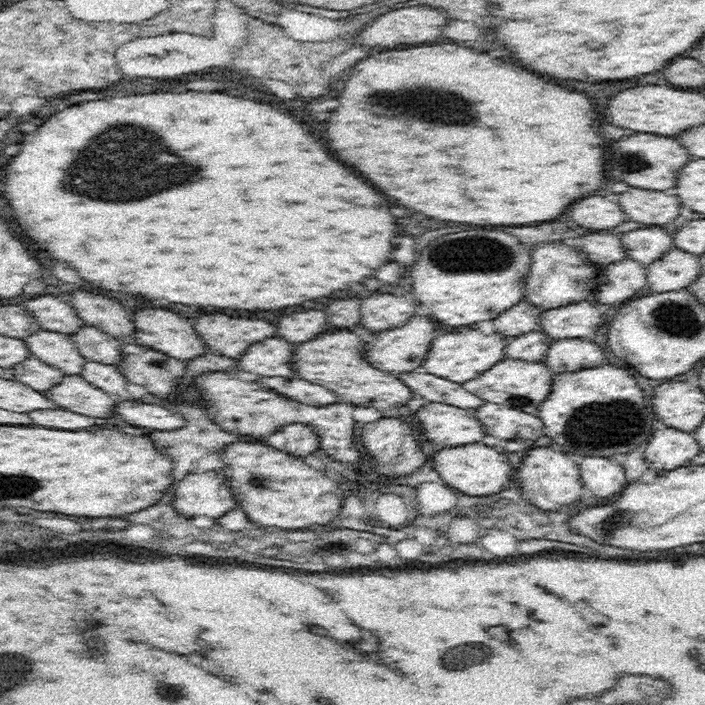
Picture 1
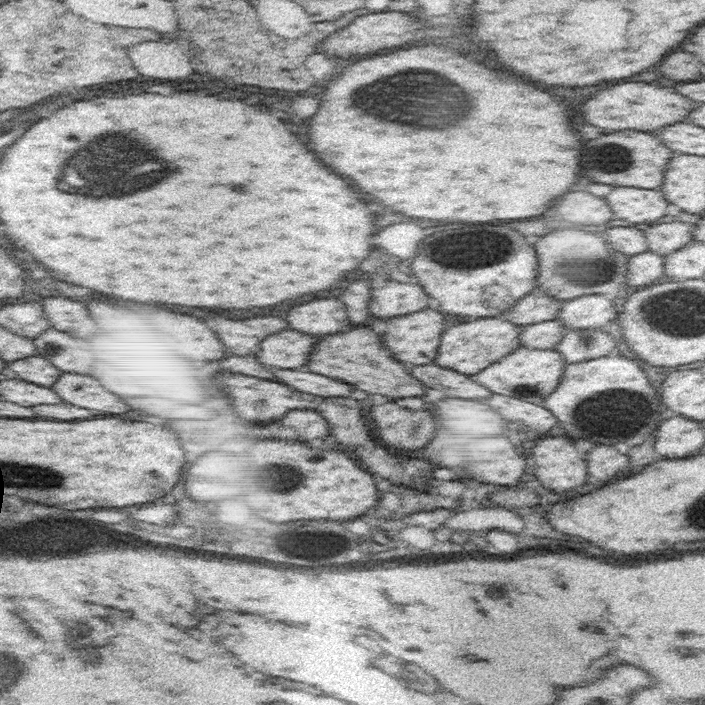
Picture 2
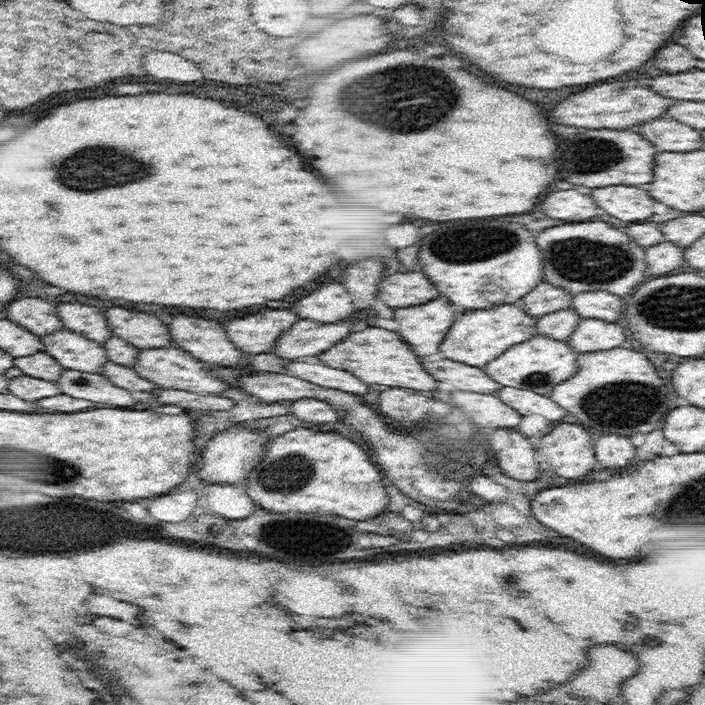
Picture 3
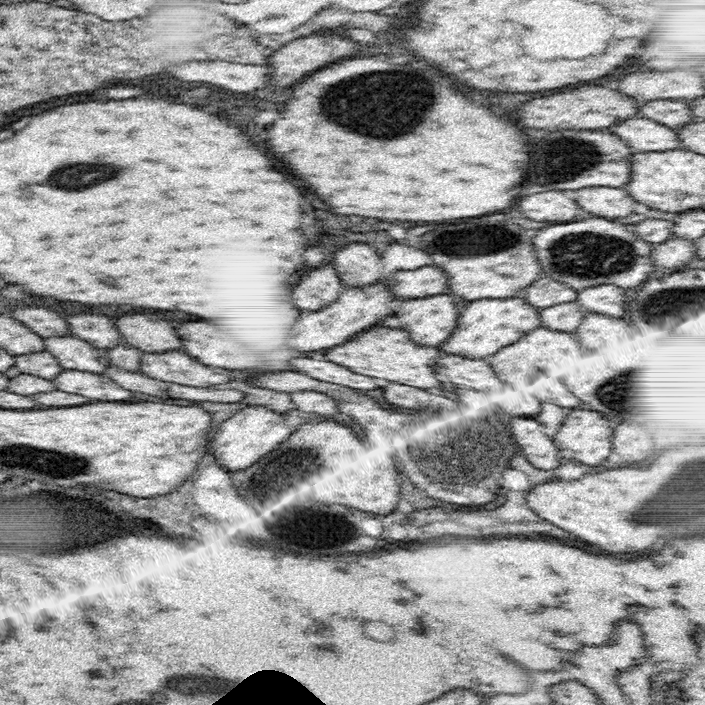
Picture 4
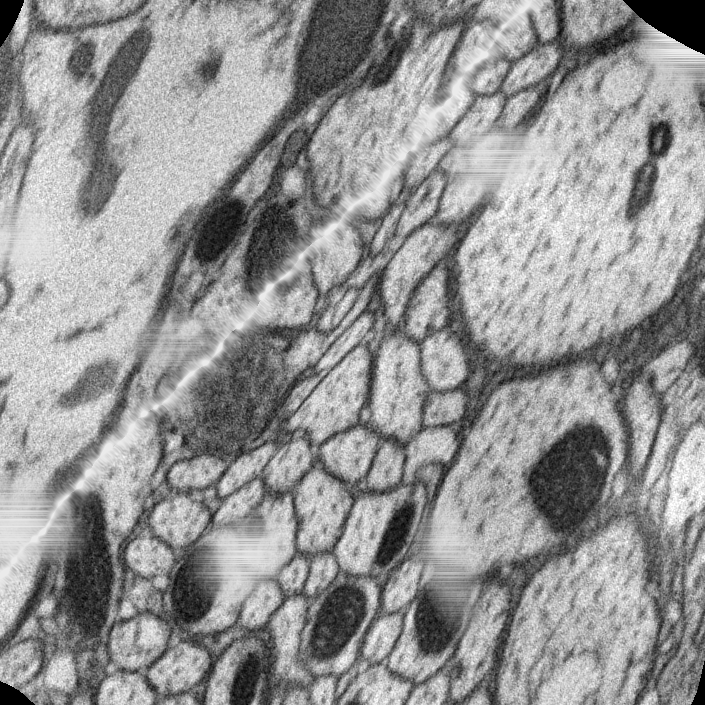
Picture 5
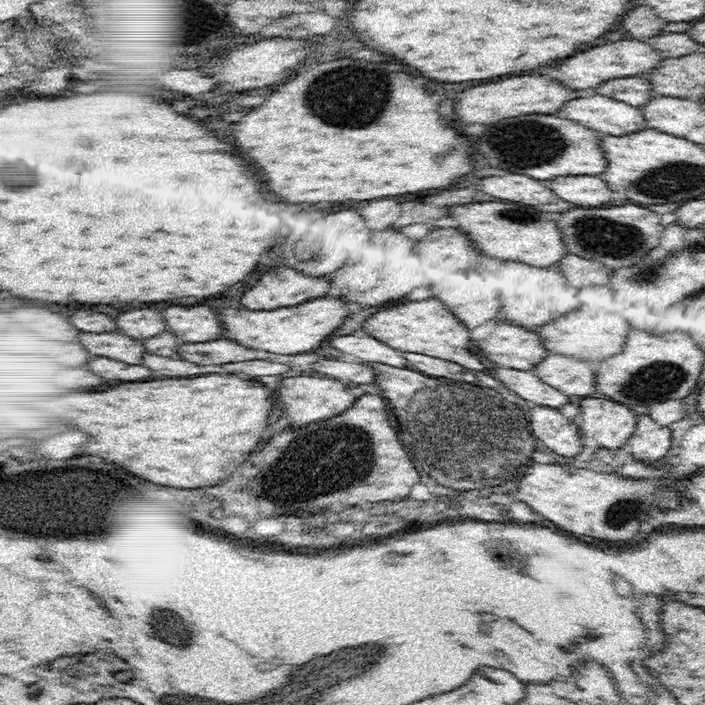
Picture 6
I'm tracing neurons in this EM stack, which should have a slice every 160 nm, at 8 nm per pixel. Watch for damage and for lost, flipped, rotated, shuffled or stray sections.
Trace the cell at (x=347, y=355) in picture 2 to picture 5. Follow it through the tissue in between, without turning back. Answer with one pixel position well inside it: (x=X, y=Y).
(x=334, y=405)

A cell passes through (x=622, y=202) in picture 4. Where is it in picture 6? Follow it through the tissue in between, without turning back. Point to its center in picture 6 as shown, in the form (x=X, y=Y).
(x=578, y=191)

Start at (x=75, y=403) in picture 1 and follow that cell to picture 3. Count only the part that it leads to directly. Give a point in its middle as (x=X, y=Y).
(x=95, y=387)

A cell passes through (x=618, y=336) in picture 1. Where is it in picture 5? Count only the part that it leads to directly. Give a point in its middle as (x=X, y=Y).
(x=235, y=704)

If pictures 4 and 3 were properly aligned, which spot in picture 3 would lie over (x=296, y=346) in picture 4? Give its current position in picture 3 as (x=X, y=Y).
(x=303, y=343)

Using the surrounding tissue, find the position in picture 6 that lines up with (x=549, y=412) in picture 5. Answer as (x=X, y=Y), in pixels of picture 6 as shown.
(x=315, y=143)

